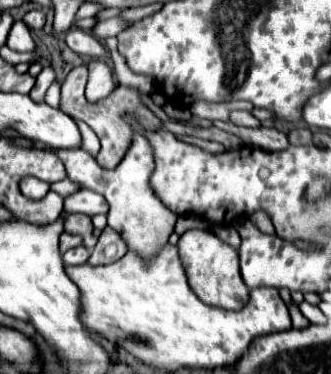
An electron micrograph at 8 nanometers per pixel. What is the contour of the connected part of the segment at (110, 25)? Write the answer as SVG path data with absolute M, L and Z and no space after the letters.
M110 18L106 22L98 22L94 28L92 28L92 34L98 38L98 40L104 40L108 36L118 36L118 32L122 32L126 28L126 24L120 20L120 18Z

